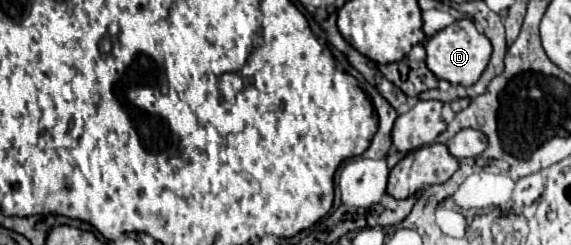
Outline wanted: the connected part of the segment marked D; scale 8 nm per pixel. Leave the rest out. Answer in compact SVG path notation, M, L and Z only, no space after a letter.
M463 18L453 22L451 26L447 26L445 30L437 32L429 42L425 42L425 50L427 50L427 66L429 70L441 78L447 80L451 84L461 84L461 86L473 86L479 76L483 74L483 70L489 64L491 58L491 42L485 34L479 34L473 20Z

